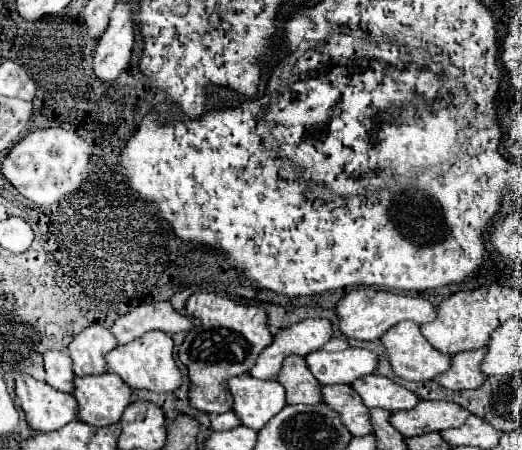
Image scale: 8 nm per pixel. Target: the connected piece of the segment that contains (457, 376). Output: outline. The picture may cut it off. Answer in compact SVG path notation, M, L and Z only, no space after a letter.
M486 349L462 351L452 357L452 365L446 373L438 377L438 383L452 391L462 389L478 389L484 383L484 375L480 373L480 361L484 361Z

